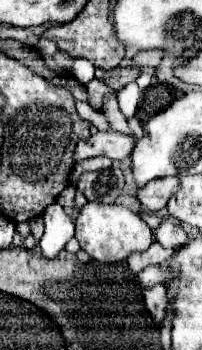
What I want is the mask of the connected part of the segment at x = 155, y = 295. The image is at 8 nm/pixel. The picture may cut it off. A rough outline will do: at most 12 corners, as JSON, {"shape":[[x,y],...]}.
{"shape":[[166,285],[146,287],[144,301],[150,315],[162,325],[168,303]]}

